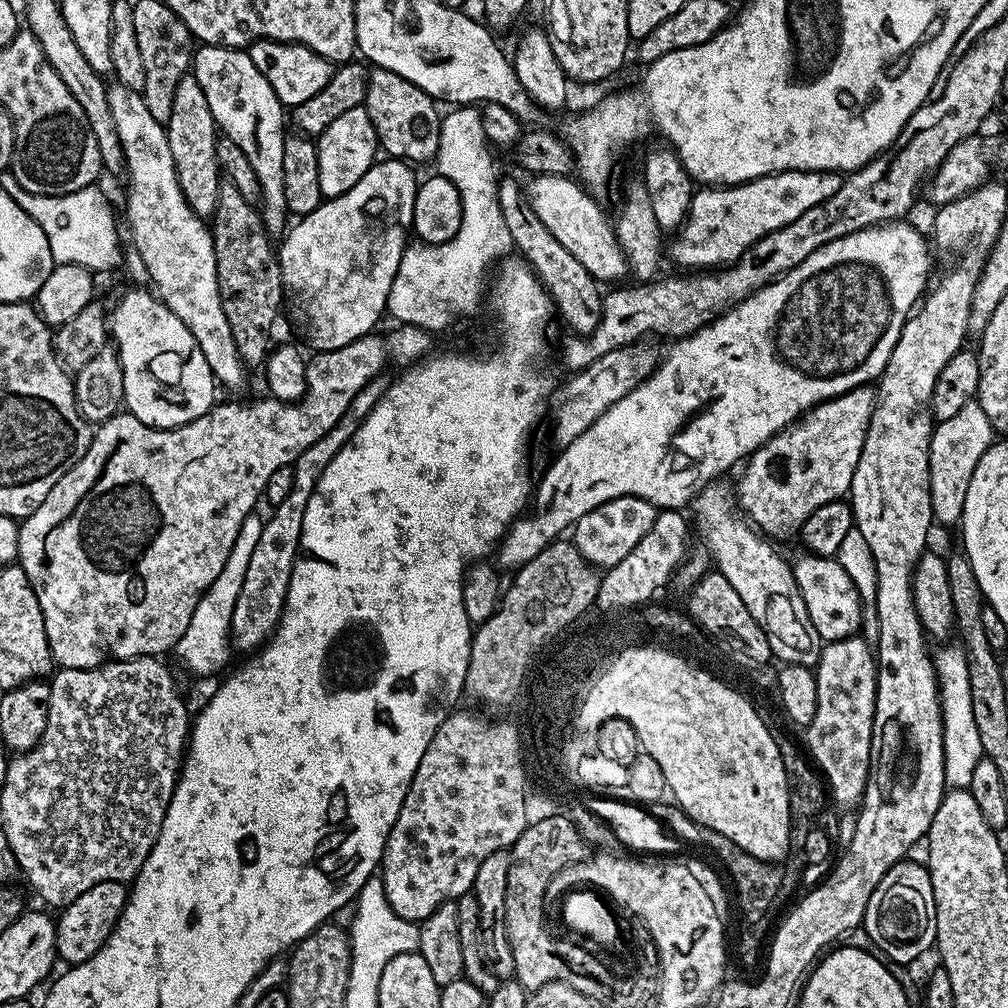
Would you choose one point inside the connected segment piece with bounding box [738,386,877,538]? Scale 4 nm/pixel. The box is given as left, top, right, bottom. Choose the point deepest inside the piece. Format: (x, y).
(809, 464)

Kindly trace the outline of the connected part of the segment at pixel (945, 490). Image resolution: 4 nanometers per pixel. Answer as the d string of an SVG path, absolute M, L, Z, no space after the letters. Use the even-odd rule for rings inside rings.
M978 402L962 406L954 418L939 421L933 427L932 441L928 451L928 469L930 470L930 494L932 495L932 515L935 523L959 525L960 515L966 506L966 490L970 487L970 478L974 475L974 466L978 458L994 443L994 433L990 418Z

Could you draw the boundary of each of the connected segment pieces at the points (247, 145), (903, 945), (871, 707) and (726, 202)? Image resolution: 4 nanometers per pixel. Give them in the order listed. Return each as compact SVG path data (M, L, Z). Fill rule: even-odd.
M200 46L194 52L194 75L198 86L210 102L210 114L214 114L216 127L223 135L238 142L238 147L250 158L254 174L258 174L260 200L264 226L269 233L283 233L286 228L284 216L289 215L286 196L283 194L282 154L286 137L284 130L285 105L274 94L270 82L262 78L258 66L254 66L247 51L238 48Z
M905 858L886 870L886 878L878 882L878 890L870 894L863 927L876 946L875 951L893 964L911 965L911 960L931 949L936 943L936 903L927 867Z
M853 634L845 640L825 643L820 650L820 661L814 666L818 682L818 710L814 710L814 718L806 725L806 752L814 761L815 767L826 777L831 799L833 796L840 804L859 805L868 781L868 763L872 753L872 723L876 709L876 666L873 649L869 641L860 634Z
M775 172L757 180L731 186L704 186L693 195L684 227L670 244L670 256L684 270L716 270L742 258L751 244L766 234L802 218L810 206L826 202L838 190L839 172Z

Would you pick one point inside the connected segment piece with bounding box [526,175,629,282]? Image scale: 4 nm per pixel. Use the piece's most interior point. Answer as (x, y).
(574, 217)

